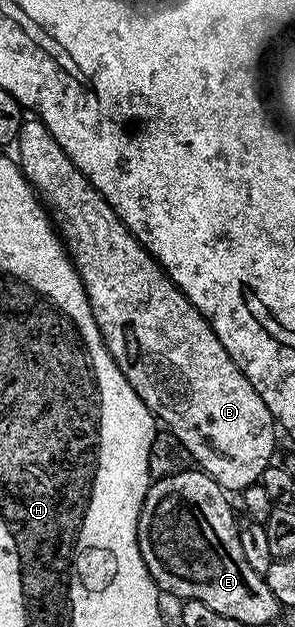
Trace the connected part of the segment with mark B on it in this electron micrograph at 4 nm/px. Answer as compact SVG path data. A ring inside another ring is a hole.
M31 116L23 121L17 139L18 146L17 165L32 190L45 203L49 214L49 209L51 209L52 215L50 214L50 217L57 227L58 237L61 239L72 264L75 265L75 271L79 273L79 279L83 281L83 287L89 300L89 308L93 308L93 320L97 320L97 328L101 332L103 342L106 344L108 352L113 356L117 368L121 368L125 380L129 380L133 392L137 392L137 396L141 396L141 400L151 409L151 413L155 415L156 419L166 429L170 430L173 436L177 436L177 440L181 440L181 444L185 444L185 448L191 454L192 463L203 473L208 474L216 484L228 492L234 492L234 490L235 492L242 492L246 486L256 485L260 476L265 472L265 468L272 465L274 458L271 457L275 454L275 430L277 434L275 418L269 412L269 408L265 408L265 400L261 400L261 396L257 396L257 388L253 388L253 384L249 384L249 380L241 372L241 368L237 368L237 364L233 364L229 352L225 352L221 340L217 340L213 328L208 324L207 319L203 317L203 313L179 291L178 286L163 271L163 267L151 257L150 250L143 247L132 236L129 228L125 228L125 224L117 216L117 212L113 212L113 208L107 203L107 199L103 198L101 192L97 192L93 188L91 181L74 166L69 160L69 156L61 148L61 144L57 144L57 140L53 140L49 128L45 128L45 124L40 122L38 117Z

